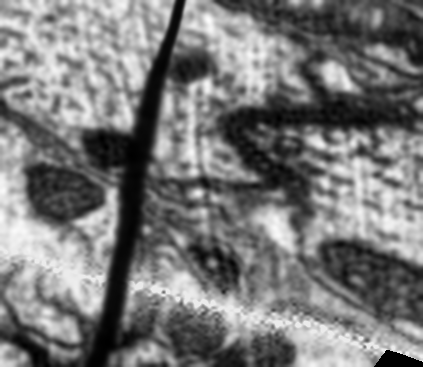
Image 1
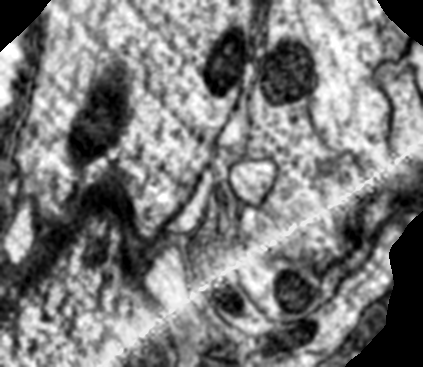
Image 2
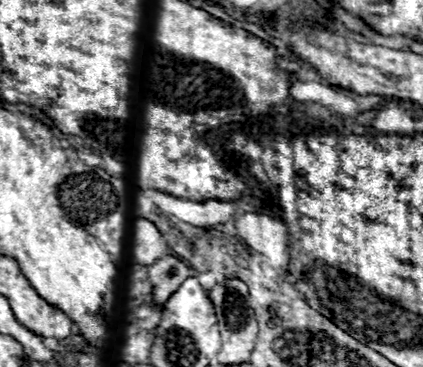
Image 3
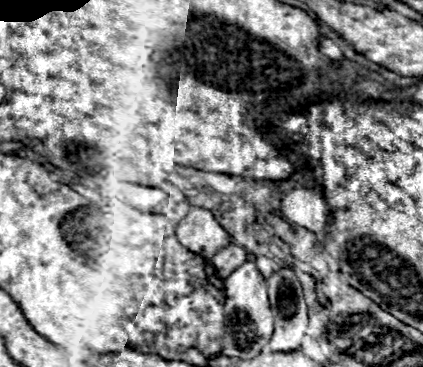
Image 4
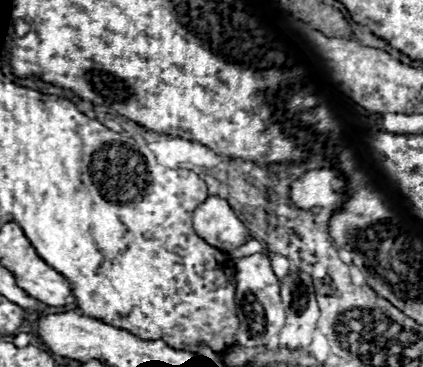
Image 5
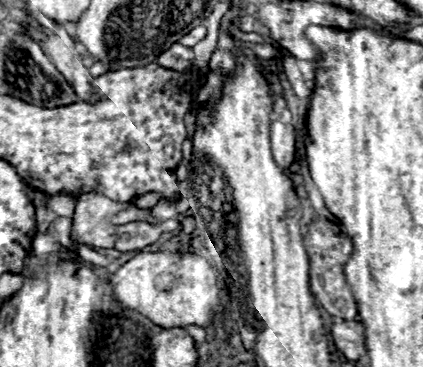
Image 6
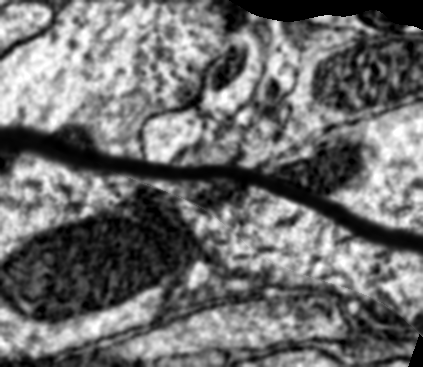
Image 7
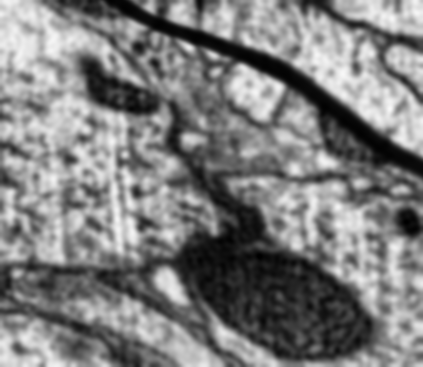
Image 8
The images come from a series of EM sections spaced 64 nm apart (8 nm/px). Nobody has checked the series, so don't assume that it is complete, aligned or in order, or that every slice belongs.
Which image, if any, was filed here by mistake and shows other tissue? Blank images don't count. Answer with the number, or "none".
6

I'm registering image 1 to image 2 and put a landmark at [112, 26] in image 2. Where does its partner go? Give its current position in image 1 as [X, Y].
[127, 26]

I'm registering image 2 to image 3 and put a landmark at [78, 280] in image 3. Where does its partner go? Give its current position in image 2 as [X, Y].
[356, 125]

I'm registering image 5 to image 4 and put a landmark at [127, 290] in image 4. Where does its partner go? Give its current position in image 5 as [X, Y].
[149, 246]

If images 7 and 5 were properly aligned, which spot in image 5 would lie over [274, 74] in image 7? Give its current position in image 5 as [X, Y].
[296, 321]

